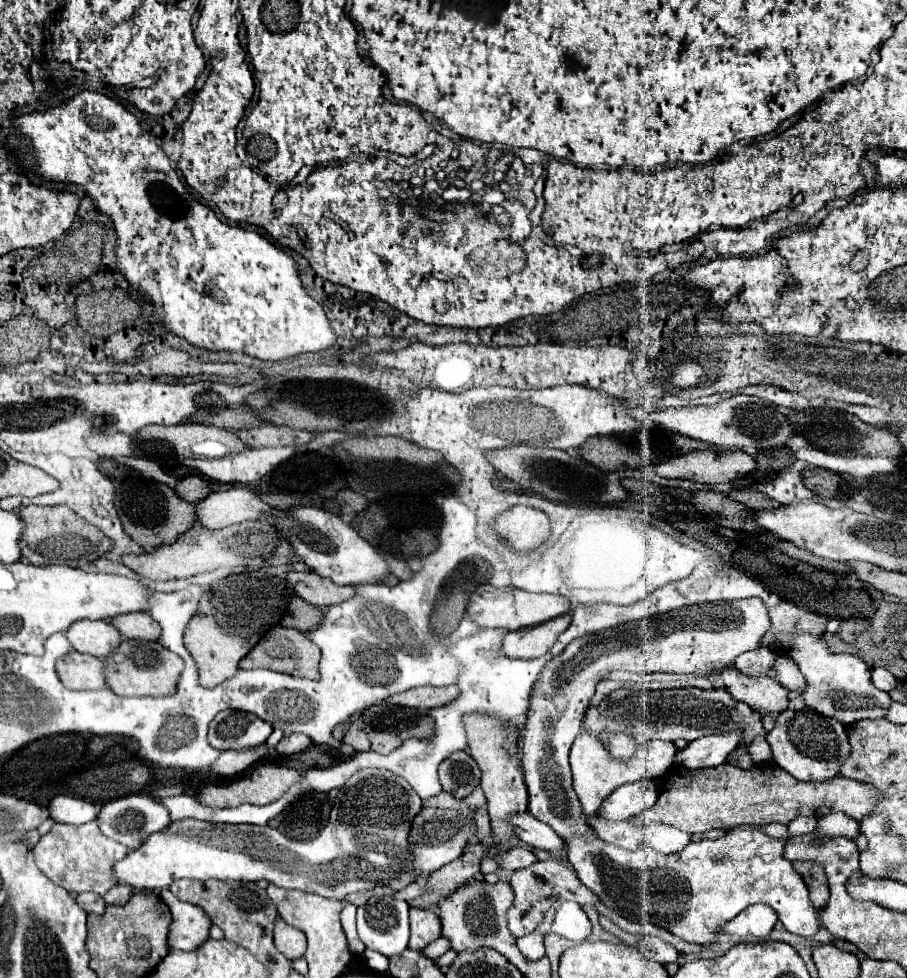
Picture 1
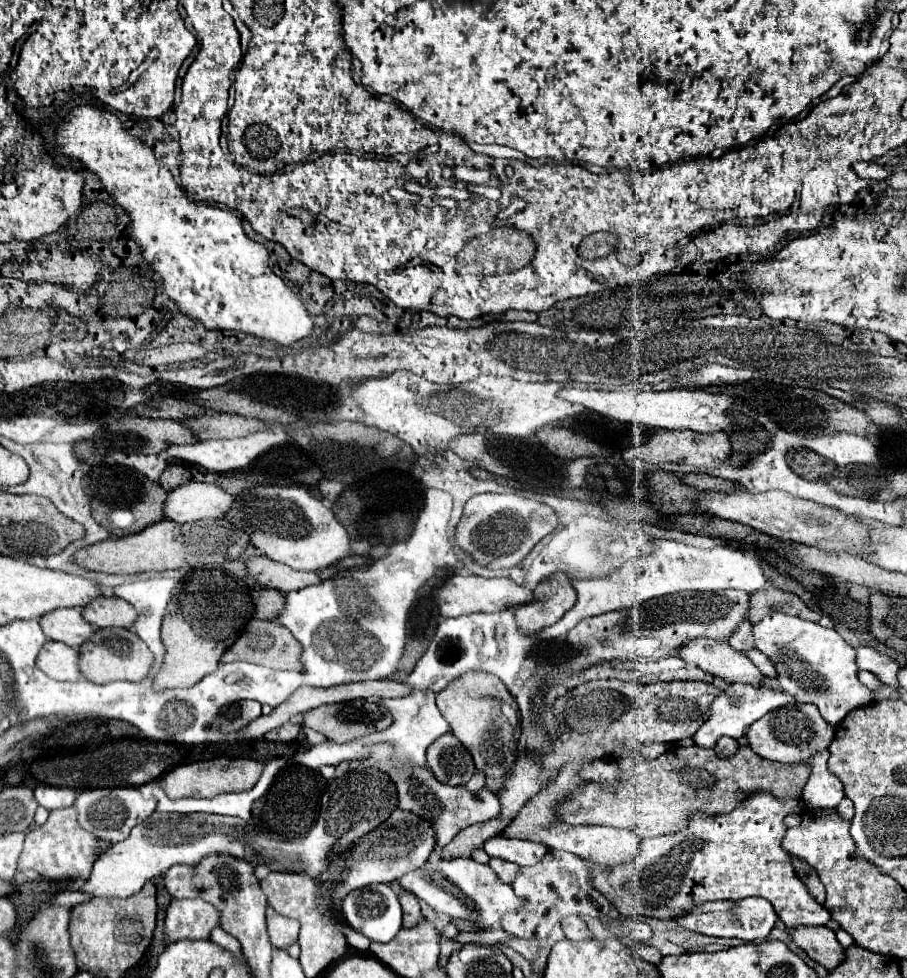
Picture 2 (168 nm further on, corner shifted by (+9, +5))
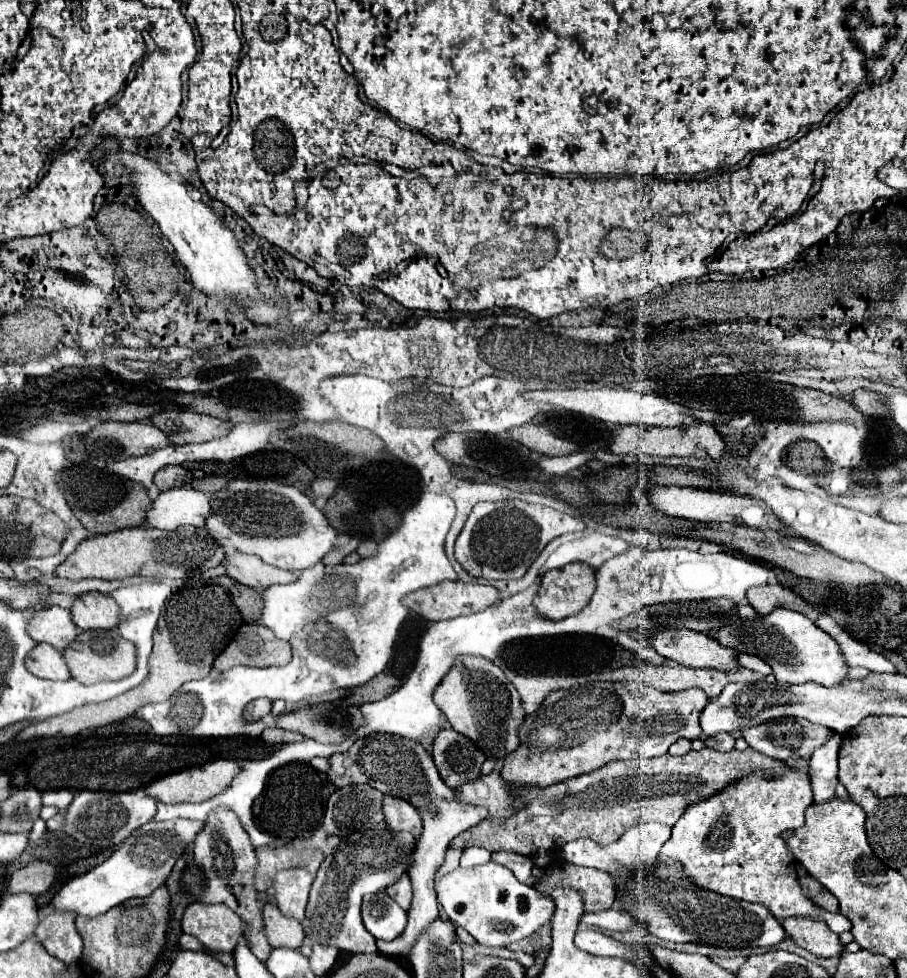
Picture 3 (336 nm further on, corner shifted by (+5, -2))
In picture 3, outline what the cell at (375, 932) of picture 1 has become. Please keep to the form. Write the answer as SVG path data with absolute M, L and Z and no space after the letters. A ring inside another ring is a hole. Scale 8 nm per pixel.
M381 890L363 898L363 922L375 938L393 940L405 930L407 912Z

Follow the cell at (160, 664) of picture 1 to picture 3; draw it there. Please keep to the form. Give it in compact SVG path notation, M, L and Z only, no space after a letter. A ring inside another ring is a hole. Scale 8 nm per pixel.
M85 630L75 642L63 650L63 660L69 666L71 676L81 684L97 684L101 680L121 680L135 670L137 654L133 642L121 638L111 630Z

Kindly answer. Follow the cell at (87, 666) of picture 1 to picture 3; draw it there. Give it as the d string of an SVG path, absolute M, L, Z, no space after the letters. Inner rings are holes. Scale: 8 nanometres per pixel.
M37 644L25 658L25 668L37 678L49 678L49 680L69 680L71 678L61 652L49 644Z

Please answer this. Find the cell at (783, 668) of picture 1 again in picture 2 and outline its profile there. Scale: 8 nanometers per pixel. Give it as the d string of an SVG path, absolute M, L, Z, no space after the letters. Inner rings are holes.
M751 649L751 651L747 651L745 655L755 663L755 667L757 667L763 675L767 675L767 677L771 677L771 679L777 675L777 669L773 667L773 661L771 661L767 655L761 655L761 651Z

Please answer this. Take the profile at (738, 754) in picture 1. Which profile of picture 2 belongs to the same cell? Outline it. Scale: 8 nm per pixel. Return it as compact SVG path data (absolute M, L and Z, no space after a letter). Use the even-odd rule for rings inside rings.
M723 737L723 739L717 741L715 753L717 753L717 757L725 759L725 757L733 757L733 755L737 753L737 749L739 749L739 745L737 745L735 739L731 739L731 737Z

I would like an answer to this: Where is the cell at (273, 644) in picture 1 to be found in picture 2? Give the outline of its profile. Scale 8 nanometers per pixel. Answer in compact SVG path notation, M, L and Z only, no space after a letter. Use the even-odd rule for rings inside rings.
M251 619L247 623L245 633L235 641L233 647L229 647L225 651L225 655L221 657L223 663L231 663L231 661L247 661L247 663L255 663L255 665L265 665L269 669L289 669L289 671L301 671L303 663L301 663L301 643L287 631L287 627L283 627L277 621L261 621L261 619Z

